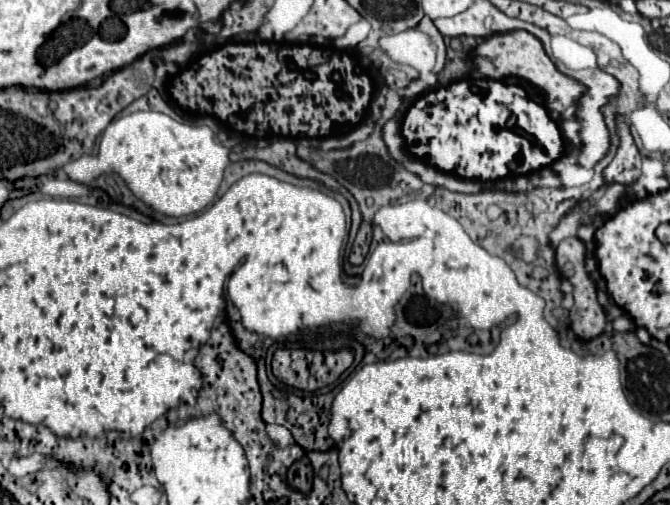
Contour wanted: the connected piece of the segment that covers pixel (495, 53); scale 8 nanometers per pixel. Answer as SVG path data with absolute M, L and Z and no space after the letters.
M514 31L514 33L506 33L506 35L492 35L488 39L484 39L482 45L478 45L478 49L474 51L474 63L478 65L478 71L490 79L504 79L504 77L520 77L526 79L528 83L536 85L538 89L542 89L546 93L546 107L556 113L562 113L564 109L578 105L580 97L586 95L586 85L582 85L580 81L560 73L556 69L556 65L550 61L550 57L544 51L544 45L540 43L540 39L536 39L532 33L528 31Z

